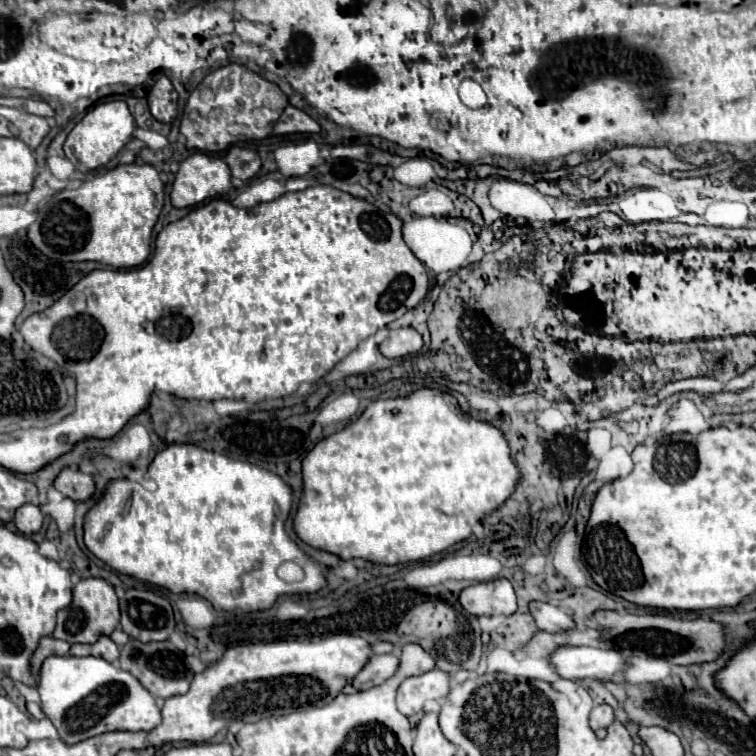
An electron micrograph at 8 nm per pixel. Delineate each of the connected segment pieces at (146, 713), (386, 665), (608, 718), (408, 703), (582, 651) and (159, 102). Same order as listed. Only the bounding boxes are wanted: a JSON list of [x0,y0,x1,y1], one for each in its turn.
[[38,657,160,745],[352,655,398,691],[590,705,614,729],[396,669,450,717],[552,647,628,679],[148,77,178,123]]

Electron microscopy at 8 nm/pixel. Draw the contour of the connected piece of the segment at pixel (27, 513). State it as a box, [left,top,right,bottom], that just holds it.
[14,505,44,535]

